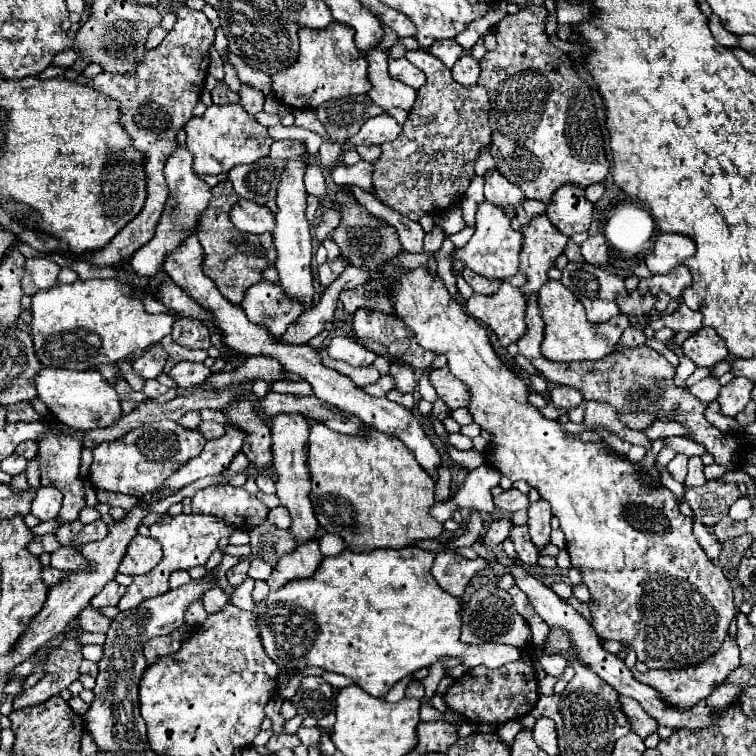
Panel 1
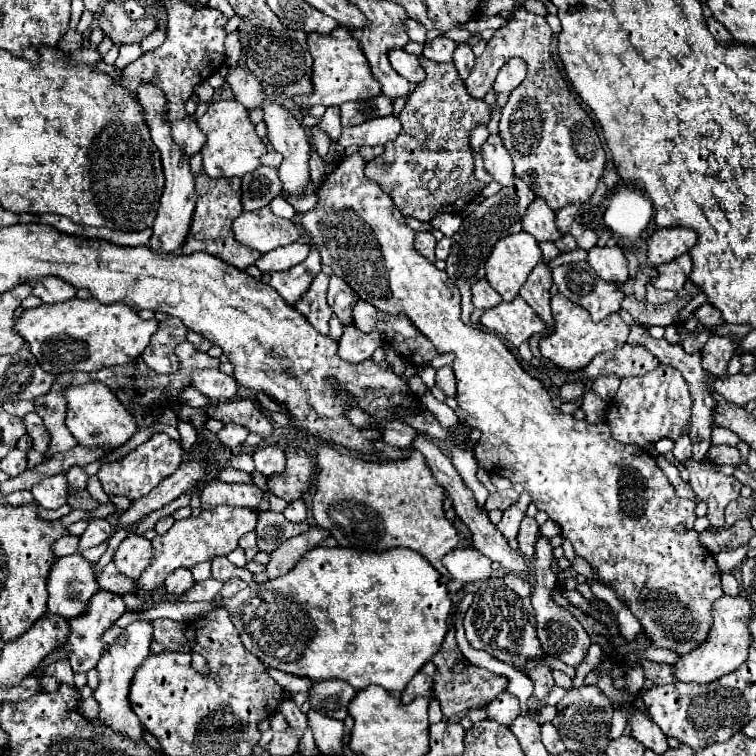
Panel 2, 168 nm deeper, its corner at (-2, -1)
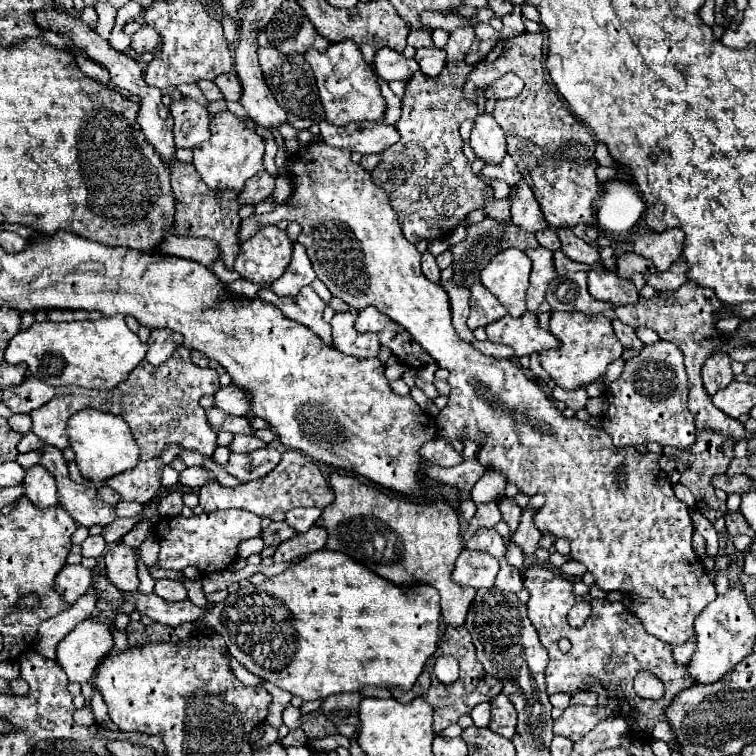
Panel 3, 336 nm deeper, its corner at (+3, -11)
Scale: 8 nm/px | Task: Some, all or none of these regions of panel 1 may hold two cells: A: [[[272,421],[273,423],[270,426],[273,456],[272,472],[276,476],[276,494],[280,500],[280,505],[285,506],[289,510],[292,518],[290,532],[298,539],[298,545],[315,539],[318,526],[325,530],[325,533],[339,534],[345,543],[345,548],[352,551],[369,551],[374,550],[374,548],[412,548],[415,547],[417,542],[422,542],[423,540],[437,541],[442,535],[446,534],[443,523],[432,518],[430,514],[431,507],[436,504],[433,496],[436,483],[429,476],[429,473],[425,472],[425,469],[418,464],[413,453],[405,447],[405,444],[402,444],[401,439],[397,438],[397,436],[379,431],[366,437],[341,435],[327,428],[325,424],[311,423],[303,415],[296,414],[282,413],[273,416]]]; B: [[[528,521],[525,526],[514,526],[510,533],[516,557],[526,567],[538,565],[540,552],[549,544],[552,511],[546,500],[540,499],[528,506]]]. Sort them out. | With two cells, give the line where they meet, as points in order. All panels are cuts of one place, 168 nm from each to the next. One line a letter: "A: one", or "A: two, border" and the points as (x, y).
A: two, border (311, 423), (307, 438), (307, 466), (311, 482), (309, 496), (313, 515), (318, 525)
B: two, border (526, 525), (530, 539), (539, 552)

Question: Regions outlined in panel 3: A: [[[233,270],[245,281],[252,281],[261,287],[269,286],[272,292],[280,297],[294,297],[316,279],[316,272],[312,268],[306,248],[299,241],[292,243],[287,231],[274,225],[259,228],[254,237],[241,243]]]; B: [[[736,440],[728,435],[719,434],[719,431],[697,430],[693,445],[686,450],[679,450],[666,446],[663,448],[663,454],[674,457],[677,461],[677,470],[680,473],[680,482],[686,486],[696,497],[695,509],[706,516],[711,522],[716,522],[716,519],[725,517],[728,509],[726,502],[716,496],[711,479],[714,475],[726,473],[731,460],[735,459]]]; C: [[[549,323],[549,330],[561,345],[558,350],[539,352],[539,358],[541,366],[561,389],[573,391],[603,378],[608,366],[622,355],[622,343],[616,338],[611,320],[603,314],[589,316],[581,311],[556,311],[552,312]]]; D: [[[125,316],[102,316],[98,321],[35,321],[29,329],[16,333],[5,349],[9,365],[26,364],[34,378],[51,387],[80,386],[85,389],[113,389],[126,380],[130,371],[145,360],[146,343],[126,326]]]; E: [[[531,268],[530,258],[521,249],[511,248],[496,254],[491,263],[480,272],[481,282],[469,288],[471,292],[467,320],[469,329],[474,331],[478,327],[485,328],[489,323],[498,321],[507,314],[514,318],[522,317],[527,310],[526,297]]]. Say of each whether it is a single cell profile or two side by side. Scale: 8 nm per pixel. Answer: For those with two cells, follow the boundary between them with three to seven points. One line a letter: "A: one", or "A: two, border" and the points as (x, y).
A: two, border (293, 243), (292, 254), (285, 270), (268, 285)
B: one
C: one
D: one
E: two, border (480, 282), (492, 293), (508, 313)

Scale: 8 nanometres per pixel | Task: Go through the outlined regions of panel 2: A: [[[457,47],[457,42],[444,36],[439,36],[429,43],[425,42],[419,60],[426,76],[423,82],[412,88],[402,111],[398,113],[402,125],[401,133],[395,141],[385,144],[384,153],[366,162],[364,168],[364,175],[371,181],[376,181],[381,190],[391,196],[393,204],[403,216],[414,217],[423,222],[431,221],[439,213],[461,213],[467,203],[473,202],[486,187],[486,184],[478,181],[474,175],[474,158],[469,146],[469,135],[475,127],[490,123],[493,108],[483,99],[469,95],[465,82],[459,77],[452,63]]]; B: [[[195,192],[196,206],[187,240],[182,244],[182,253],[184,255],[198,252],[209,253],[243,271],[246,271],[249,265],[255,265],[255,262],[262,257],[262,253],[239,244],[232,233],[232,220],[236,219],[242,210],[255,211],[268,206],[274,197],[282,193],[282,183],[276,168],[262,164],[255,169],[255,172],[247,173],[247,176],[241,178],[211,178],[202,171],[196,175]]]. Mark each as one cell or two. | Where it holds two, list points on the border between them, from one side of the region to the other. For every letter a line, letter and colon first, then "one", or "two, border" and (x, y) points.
A: two, border (422, 56), (436, 62), (451, 62)
B: two, border (240, 178), (240, 201), (243, 209)

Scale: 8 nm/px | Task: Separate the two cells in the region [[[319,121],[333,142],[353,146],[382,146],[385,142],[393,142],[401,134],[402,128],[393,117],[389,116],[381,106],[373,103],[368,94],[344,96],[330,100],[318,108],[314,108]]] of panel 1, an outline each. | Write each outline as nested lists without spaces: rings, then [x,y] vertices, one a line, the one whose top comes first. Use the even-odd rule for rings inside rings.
[[[368,94],[344,96],[314,109],[331,140],[341,145],[357,134],[366,120],[384,112]]]
[[[386,111],[378,114],[373,118],[366,120],[361,125],[361,129],[352,138],[346,140],[347,144],[353,146],[382,146],[385,142],[393,142],[401,134],[402,128],[393,117],[389,116]]]

